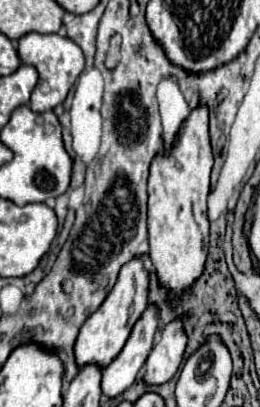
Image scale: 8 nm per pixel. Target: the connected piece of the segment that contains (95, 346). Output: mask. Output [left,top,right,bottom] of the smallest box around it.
[74,258,148,368]

